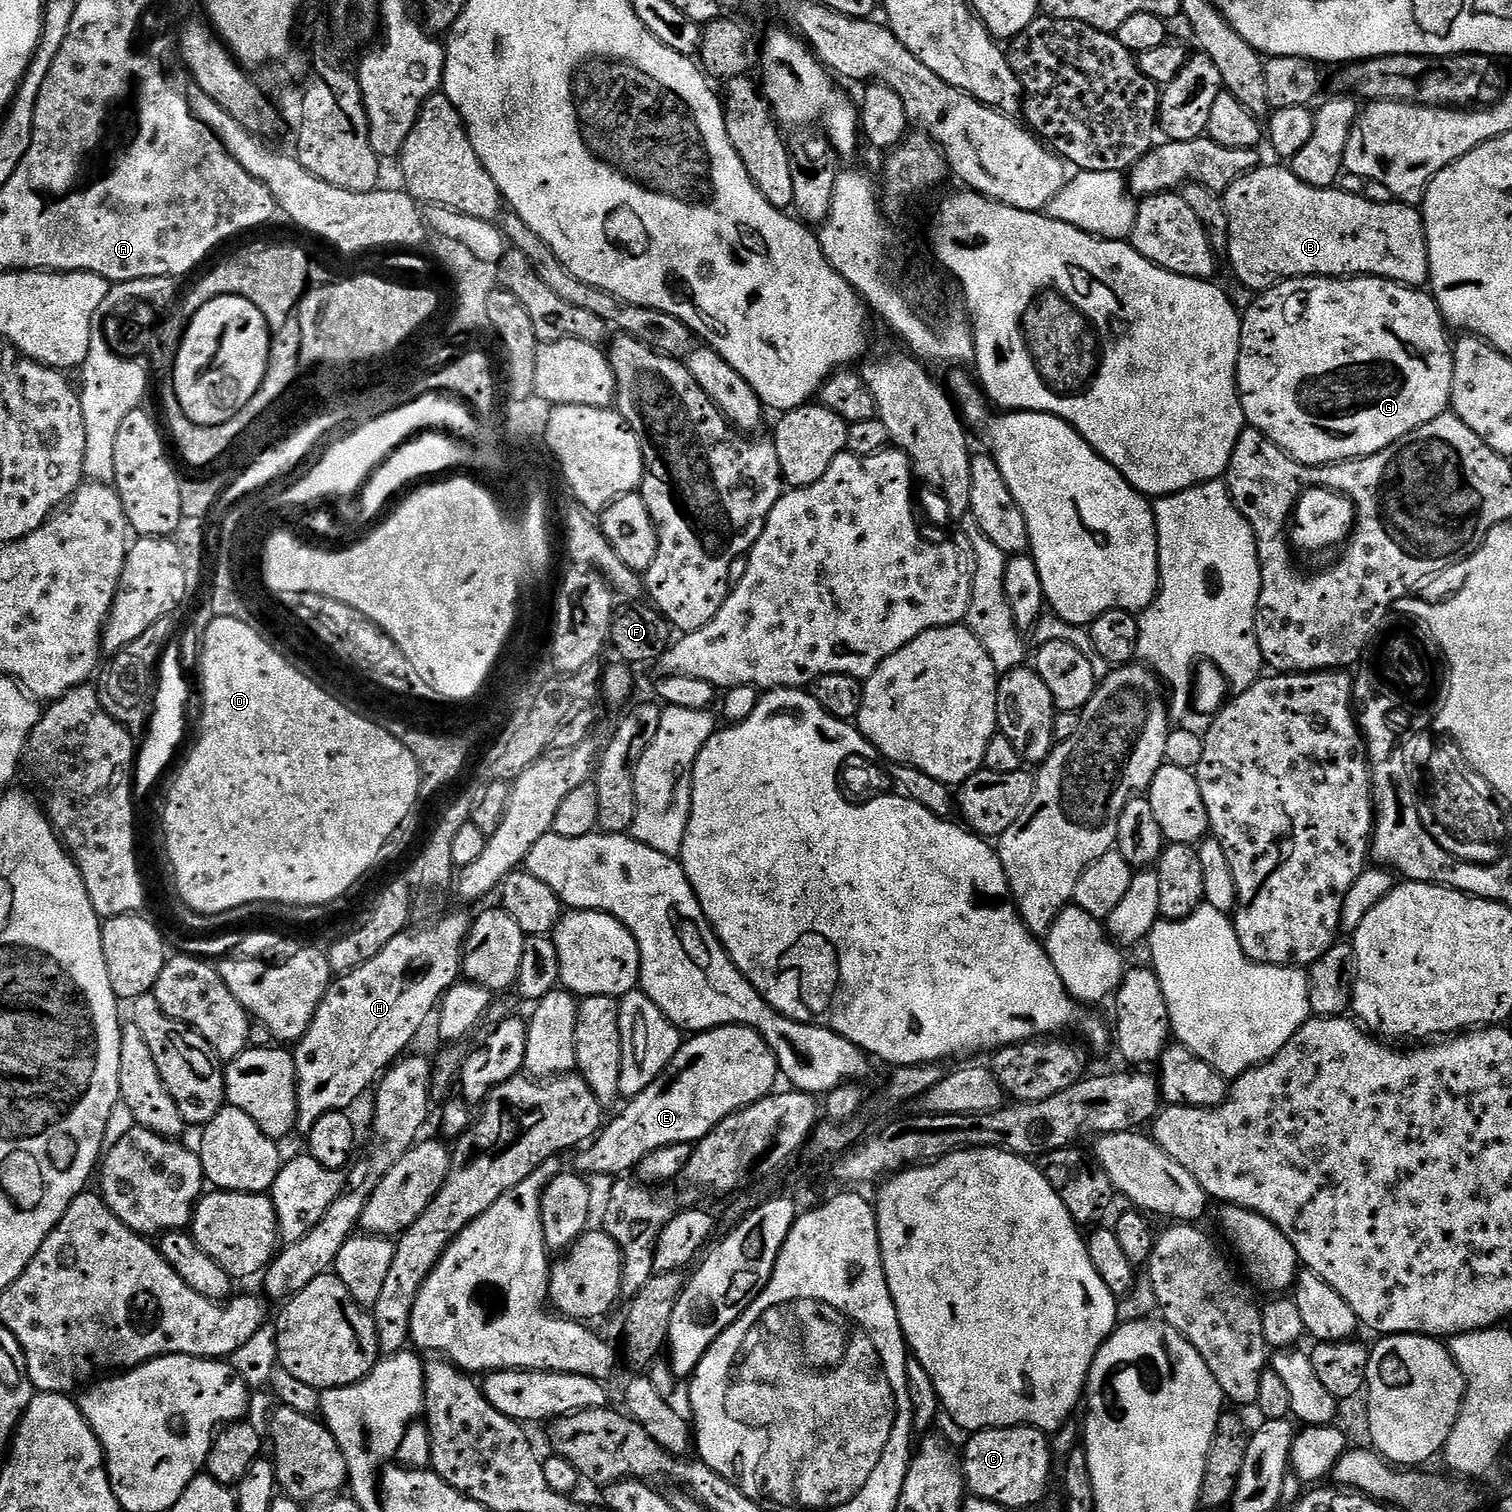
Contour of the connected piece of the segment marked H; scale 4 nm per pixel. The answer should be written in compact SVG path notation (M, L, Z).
M452 912L449 916L444 916L441 920L433 922L429 928L413 927L407 932L398 934L398 938L390 941L390 946L386 946L386 950L382 950L382 954L378 954L378 958L370 958L370 962L366 962L366 966L358 966L358 970L350 970L343 974L337 975L332 983L328 985L326 994L322 998L322 1002L318 1006L318 1010L314 1014L314 1018L310 1022L310 1030L306 1030L306 1034L295 1045L294 1055L296 1058L296 1127L295 1131L300 1134L306 1134L314 1126L314 1122L318 1122L318 1118L322 1118L322 1114L330 1114L331 1112L343 1112L351 1109L351 1104L363 1094L364 1091L371 1089L373 1085L379 1081L382 1073L391 1068L397 1060L401 1059L409 1051L408 1043L415 1038L416 1032L420 1032L424 1028L424 1023L428 1020L428 1015L437 1011L438 1005L444 999L444 995L448 993L449 988L461 979L462 965L464 963L464 943L472 929L473 917L467 916L464 912Z

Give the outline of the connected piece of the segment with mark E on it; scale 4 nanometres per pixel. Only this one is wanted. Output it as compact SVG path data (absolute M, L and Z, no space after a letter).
M727 1024L724 1028L711 1028L708 1032L693 1035L681 1043L672 1063L664 1069L659 1078L650 1082L650 1086L646 1086L642 1094L631 1097L625 1103L628 1105L609 1124L607 1121L601 1127L595 1139L575 1153L575 1156L577 1155L575 1171L587 1174L589 1177L620 1178L636 1170L652 1151L675 1144L695 1145L697 1140L710 1134L710 1130L714 1130L714 1126L718 1126L722 1118L734 1114L739 1108L758 1102L763 1096L773 1095L777 1087L776 1080L778 1081L778 1069L774 1054L753 1028L744 1028L740 1024Z

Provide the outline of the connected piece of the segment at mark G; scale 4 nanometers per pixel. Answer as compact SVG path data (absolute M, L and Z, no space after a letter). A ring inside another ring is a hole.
M1298 276L1285 278L1257 296L1260 297L1242 312L1240 353L1236 359L1236 388L1240 392L1245 421L1263 436L1273 440L1287 456L1293 456L1299 464L1327 466L1378 454L1378 450L1386 450L1386 446L1398 442L1398 438L1449 411L1452 399L1453 345L1450 340L1448 344L1449 333L1446 331L1444 317L1440 314L1440 307L1427 291L1410 288L1406 284L1395 284L1392 280L1383 280L1381 276Z

